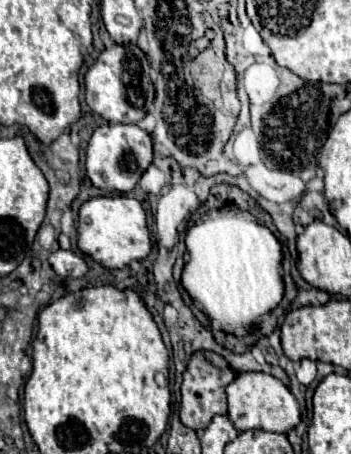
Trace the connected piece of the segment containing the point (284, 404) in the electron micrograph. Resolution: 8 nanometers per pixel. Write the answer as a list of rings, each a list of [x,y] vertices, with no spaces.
[[[254,372],[254,374],[238,374],[236,380],[226,388],[228,396],[228,418],[238,432],[246,430],[264,430],[288,434],[292,428],[300,424],[300,408],[292,392],[274,376]]]

